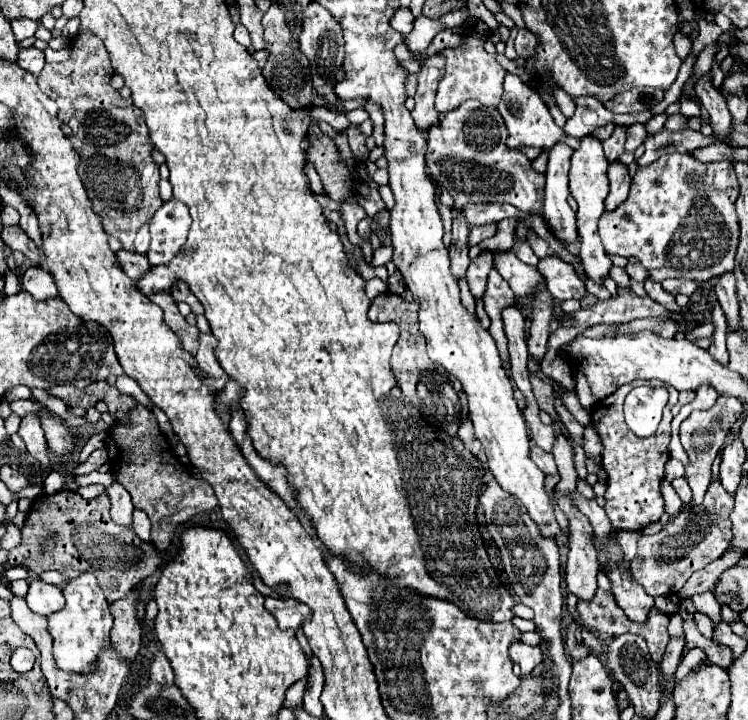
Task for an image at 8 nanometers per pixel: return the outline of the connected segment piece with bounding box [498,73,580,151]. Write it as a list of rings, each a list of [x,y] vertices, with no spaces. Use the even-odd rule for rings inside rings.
[[[508,73],[506,79],[504,79],[504,95],[502,95],[502,103],[498,105],[498,111],[502,113],[504,121],[506,121],[506,127],[510,131],[510,137],[508,137],[508,145],[512,149],[522,149],[522,147],[538,147],[538,149],[544,149],[548,151],[554,143],[564,142],[570,146],[573,150],[579,147],[579,139],[568,137],[565,134],[564,129],[560,129],[552,115],[548,113],[548,107],[544,105],[544,101],[540,99],[540,95],[528,87],[518,75],[512,75]]]

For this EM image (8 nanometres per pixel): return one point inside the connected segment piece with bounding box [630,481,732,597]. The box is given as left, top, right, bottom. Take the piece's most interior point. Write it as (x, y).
(664, 561)

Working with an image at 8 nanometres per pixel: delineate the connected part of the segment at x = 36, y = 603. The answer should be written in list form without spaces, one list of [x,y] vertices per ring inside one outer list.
[[[32,579],[26,595],[26,603],[32,613],[52,615],[64,607],[64,595],[56,585],[44,583],[40,579]]]

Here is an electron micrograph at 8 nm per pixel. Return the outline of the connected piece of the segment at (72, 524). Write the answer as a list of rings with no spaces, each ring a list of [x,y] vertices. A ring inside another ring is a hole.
[[[70,489],[36,497],[22,527],[20,547],[8,551],[8,565],[24,567],[34,575],[42,571],[60,571],[64,579],[72,581],[86,571],[94,573],[108,603],[126,597],[148,575],[162,567],[162,563],[164,555],[156,547],[138,539],[132,529],[126,531],[110,519],[110,499],[106,493],[86,501]],[[50,537],[56,537],[54,549],[42,551],[44,541]]]

